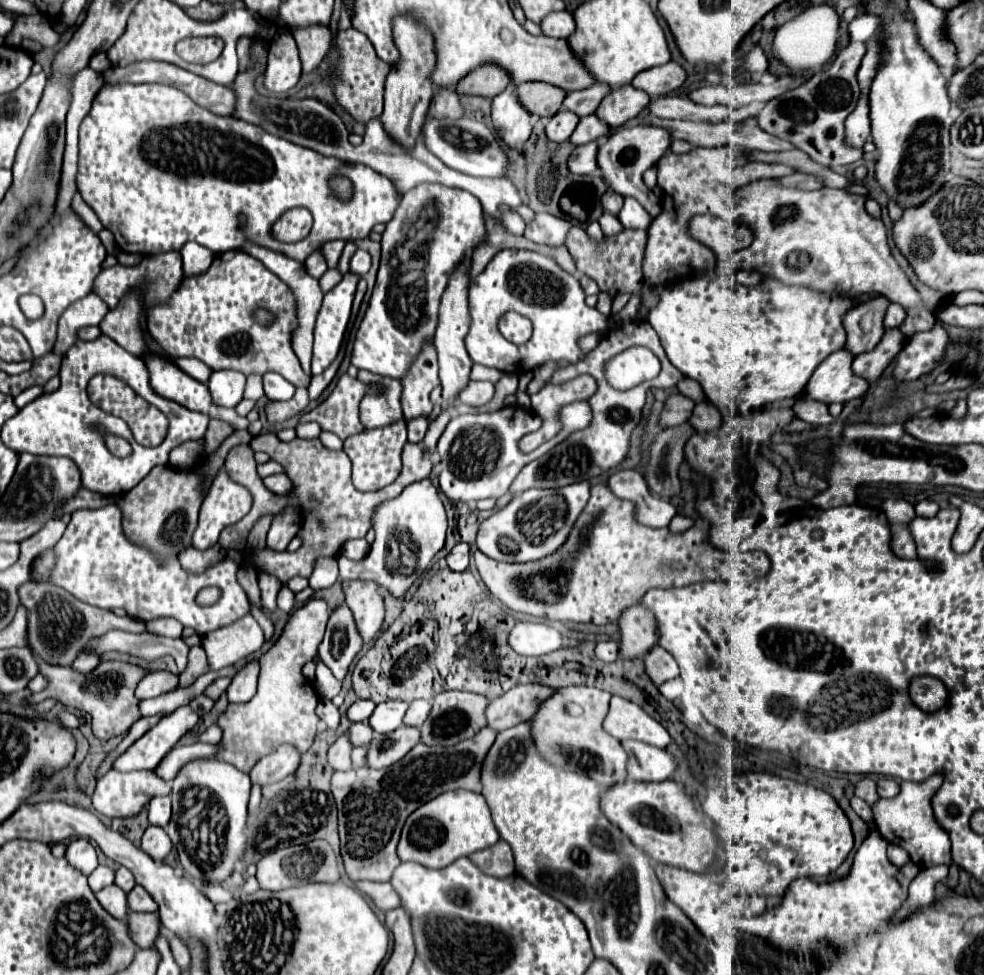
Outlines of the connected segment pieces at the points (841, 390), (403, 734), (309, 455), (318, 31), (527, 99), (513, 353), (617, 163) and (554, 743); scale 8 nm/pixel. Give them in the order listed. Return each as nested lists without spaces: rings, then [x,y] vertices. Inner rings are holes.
[[[841,349],[841,351],[833,353],[833,355],[829,355],[825,359],[825,363],[821,363],[817,367],[817,371],[813,373],[813,377],[811,377],[809,385],[807,385],[809,397],[829,405],[831,403],[845,403],[859,397],[859,395],[863,395],[865,393],[865,379],[853,375],[853,371],[849,367],[851,361],[853,361],[853,357],[851,357],[851,353],[847,349]]]
[[[399,727],[387,735],[375,735],[367,745],[367,767],[383,769],[401,761],[421,741],[419,729]]]
[[[441,411],[429,423],[429,429],[427,429],[427,435],[423,437],[423,441],[419,441],[419,443],[407,441],[403,447],[403,469],[401,469],[399,477],[391,485],[373,492],[357,491],[351,483],[349,457],[343,451],[331,451],[331,449],[323,447],[323,443],[319,439],[293,439],[289,443],[283,443],[277,439],[275,433],[269,433],[269,447],[265,447],[263,451],[273,461],[283,465],[287,477],[293,483],[291,491],[285,495],[275,495],[263,485],[263,481],[255,469],[257,463],[253,459],[251,447],[233,447],[225,459],[225,471],[233,481],[239,481],[241,485],[249,487],[249,491],[253,493],[253,509],[239,523],[223,529],[225,547],[243,547],[243,543],[247,541],[247,533],[253,529],[253,525],[263,515],[277,515],[285,507],[293,507],[295,511],[301,513],[301,519],[303,519],[299,533],[297,533],[297,537],[301,537],[303,543],[299,547],[299,561],[295,567],[295,575],[309,577],[313,573],[315,561],[319,557],[335,557],[335,555],[339,555],[345,541],[367,535],[367,531],[371,529],[371,511],[377,503],[381,503],[389,497],[397,497],[397,493],[401,493],[401,489],[405,489],[405,485],[429,477],[431,467],[433,467],[431,455],[433,455],[437,439],[441,437],[449,419],[451,419],[451,413]]]
[[[317,25],[311,29],[293,29],[291,33],[299,47],[302,72],[309,73],[317,69],[317,65],[323,61],[323,57],[331,47],[331,31],[327,27]]]
[[[521,83],[517,89],[517,99],[519,103],[531,113],[537,115],[541,119],[549,119],[553,117],[559,109],[561,103],[565,99],[565,91],[561,91],[559,87],[553,87],[549,83]]]
[[[503,249],[471,281],[469,309],[473,323],[465,337],[465,347],[473,363],[487,365],[509,375],[517,375],[517,371],[533,371],[545,361],[565,359],[577,363],[585,357],[577,345],[579,337],[597,329],[607,329],[607,317],[595,307],[585,305],[585,293],[579,281],[567,271],[561,271],[555,261],[535,251]],[[501,305],[533,323],[533,333],[527,343],[509,343],[499,333],[497,323],[501,317]]]
[[[635,125],[635,127],[623,127],[615,133],[609,135],[609,139],[599,145],[597,151],[597,165],[603,173],[603,179],[609,183],[609,187],[623,195],[623,197],[635,197],[649,213],[651,217],[657,217],[657,213],[661,213],[661,201],[653,197],[653,193],[645,187],[643,183],[643,173],[661,159],[661,155],[669,149],[669,133],[661,127],[653,127],[653,125]]]
[[[563,687],[553,697],[541,701],[535,715],[527,721],[537,753],[555,767],[583,773],[603,787],[627,779],[627,753],[621,743],[603,731],[601,723],[609,711],[611,695],[597,687]]]

